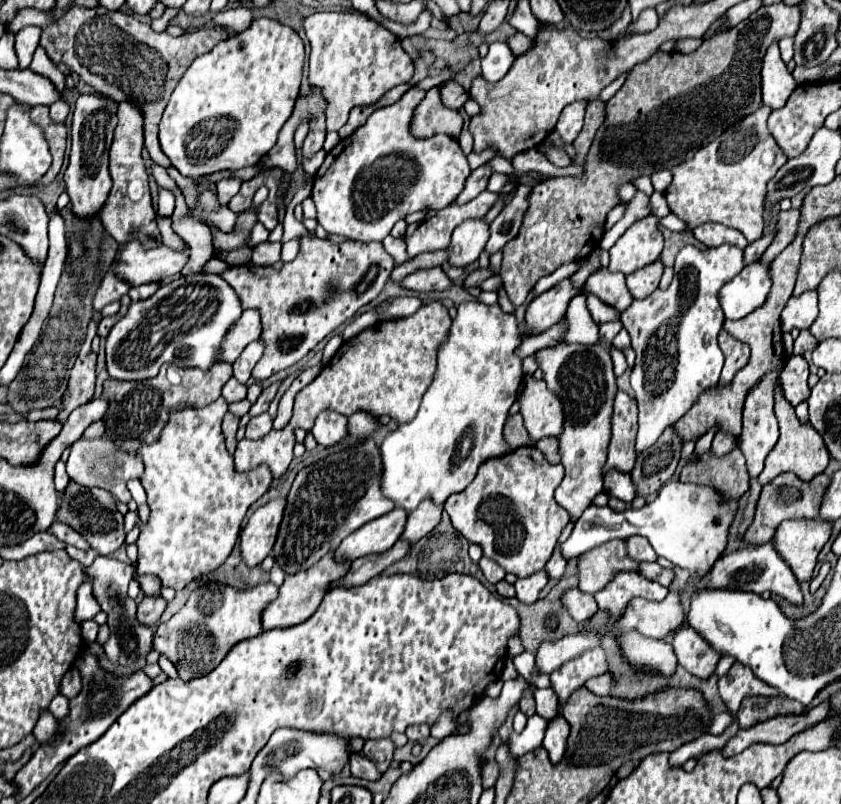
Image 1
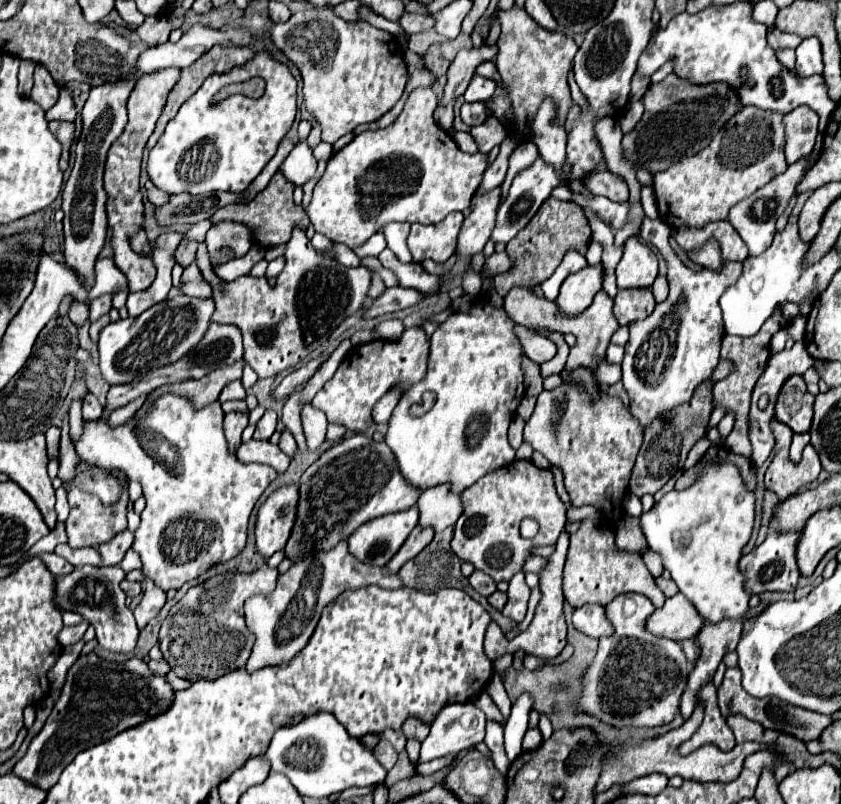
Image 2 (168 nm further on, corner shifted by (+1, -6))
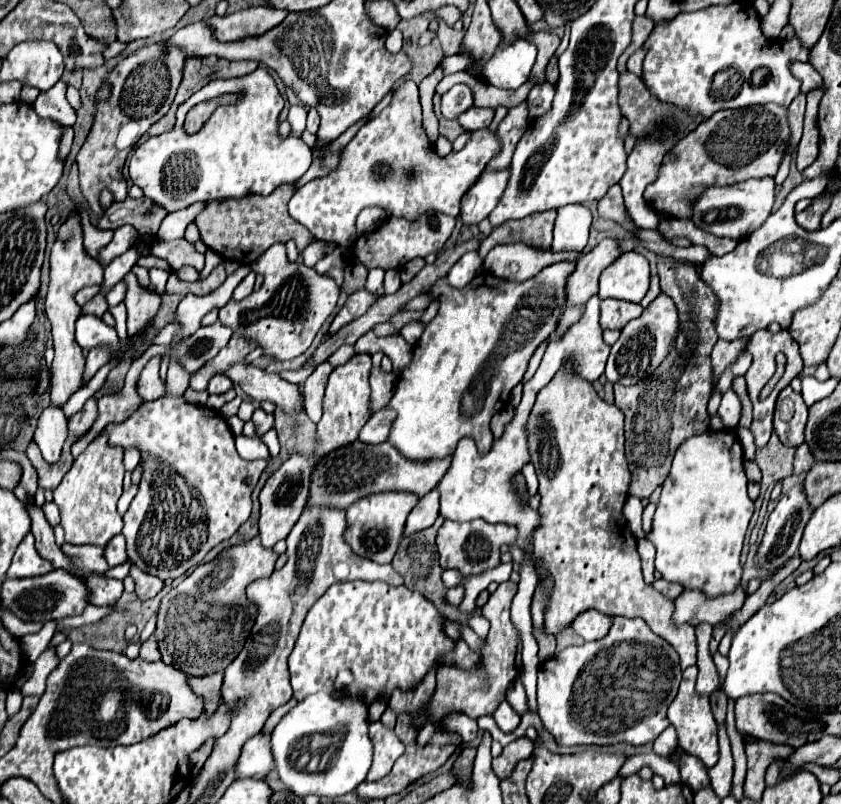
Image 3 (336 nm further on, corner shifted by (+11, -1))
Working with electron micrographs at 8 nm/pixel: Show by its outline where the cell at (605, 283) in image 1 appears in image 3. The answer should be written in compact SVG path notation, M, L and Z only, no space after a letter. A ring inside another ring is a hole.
M567 364L565 370L559 372L559 376L555 376L553 382L539 392L527 428L531 462L539 478L541 496L541 522L533 530L533 558L539 566L539 580L541 568L553 580L553 590L549 592L545 608L543 632L557 636L573 624L575 616L591 608L607 616L643 618L655 634L665 638L677 650L681 658L681 670L693 666L697 660L695 628L691 624L673 624L671 616L675 612L675 604L653 586L645 584L641 576L641 560L637 554L637 538L631 534L629 524L623 516L623 504L629 494L631 472L627 468L627 458L623 450L623 414L619 412L619 408L601 400L593 386L575 376L573 368Z

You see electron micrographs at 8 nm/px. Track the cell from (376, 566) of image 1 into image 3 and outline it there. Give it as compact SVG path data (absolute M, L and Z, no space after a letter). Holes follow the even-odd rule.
M431 490L423 498L419 498L417 506L411 510L405 526L405 534L413 534L431 526L439 516L439 490Z

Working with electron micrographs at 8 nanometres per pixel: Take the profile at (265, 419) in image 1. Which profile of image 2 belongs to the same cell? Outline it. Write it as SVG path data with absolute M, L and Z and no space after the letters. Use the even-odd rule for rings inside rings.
M267 409L257 423L253 439L269 439L275 433L275 425L277 425L277 413L273 409Z

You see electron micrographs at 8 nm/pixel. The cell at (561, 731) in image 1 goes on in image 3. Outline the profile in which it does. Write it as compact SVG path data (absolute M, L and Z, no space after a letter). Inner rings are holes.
M507 700L495 710L493 718L495 718L497 726L499 726L503 732L513 732L513 730L519 726L519 722L521 722L521 716L511 708L511 704L509 704Z

